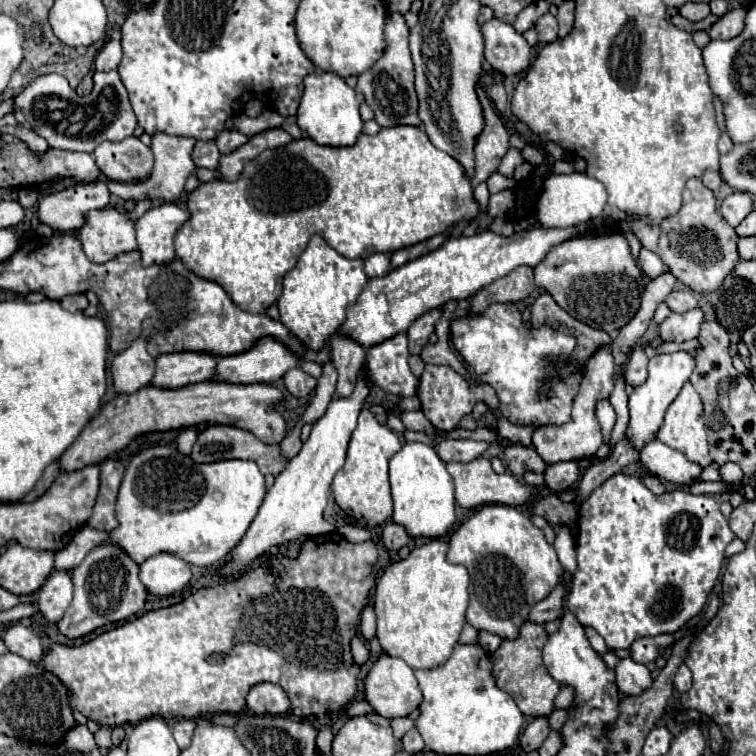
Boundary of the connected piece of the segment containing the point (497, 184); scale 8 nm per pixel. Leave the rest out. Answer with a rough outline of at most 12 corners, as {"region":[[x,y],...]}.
{"region":[[494,172],[488,178],[490,194],[514,188],[516,180]]}

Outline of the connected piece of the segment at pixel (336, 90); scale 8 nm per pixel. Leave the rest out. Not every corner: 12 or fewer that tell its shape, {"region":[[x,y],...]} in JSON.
{"region":[[332,72],[304,78],[298,126],[322,146],[362,134],[360,100]]}

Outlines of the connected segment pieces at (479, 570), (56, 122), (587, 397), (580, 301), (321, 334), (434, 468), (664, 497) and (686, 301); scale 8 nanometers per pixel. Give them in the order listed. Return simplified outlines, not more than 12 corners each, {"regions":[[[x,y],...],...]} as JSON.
{"regions":[[[478,508],[450,536],[468,624],[516,638],[560,584],[556,550],[518,508]],[[116,70],[88,96],[60,74],[14,100],[22,126],[52,148],[92,152],[136,128]],[[610,350],[586,364],[572,420],[538,426],[546,464],[592,456],[600,444],[596,402],[614,388]],[[622,232],[554,246],[534,268],[560,308],[612,332],[644,278]],[[312,236],[284,276],[280,322],[320,352],[368,276]],[[428,444],[390,460],[392,522],[440,538],[456,522],[452,476]],[[614,474],[566,608],[612,650],[678,632],[736,538],[708,494]],[[688,288],[668,294],[672,312],[688,312],[698,306],[696,294]]]}

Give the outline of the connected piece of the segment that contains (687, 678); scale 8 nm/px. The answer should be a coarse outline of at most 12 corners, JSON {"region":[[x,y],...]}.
{"region":[[686,664],[674,676],[674,688],[688,692],[692,686],[692,672]]}

